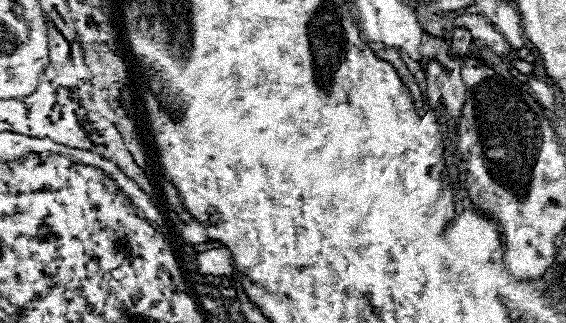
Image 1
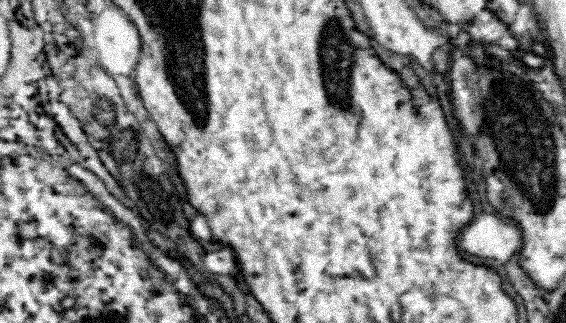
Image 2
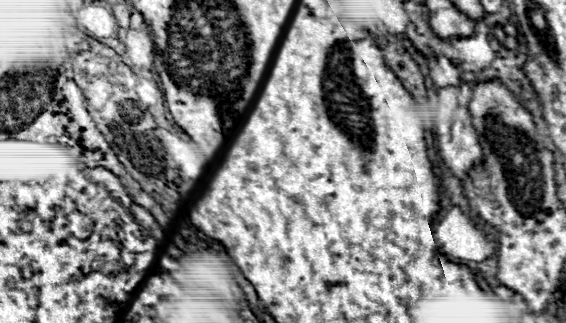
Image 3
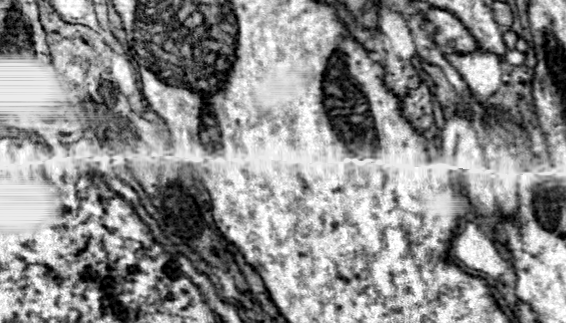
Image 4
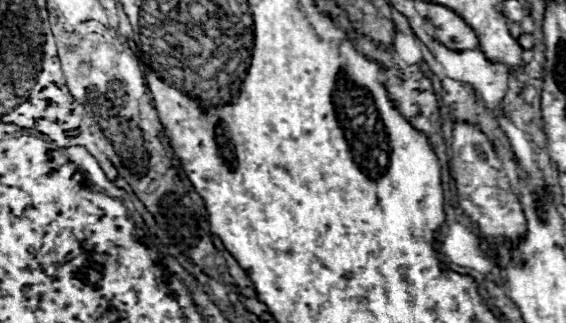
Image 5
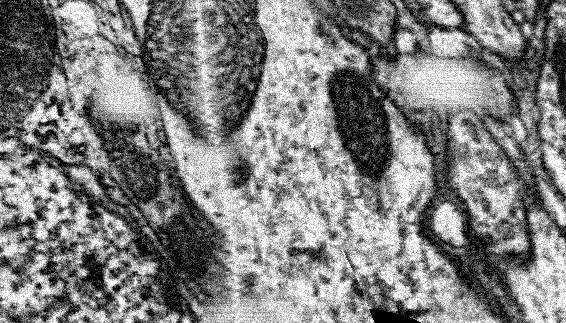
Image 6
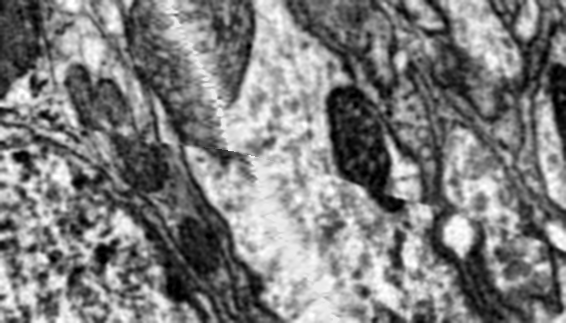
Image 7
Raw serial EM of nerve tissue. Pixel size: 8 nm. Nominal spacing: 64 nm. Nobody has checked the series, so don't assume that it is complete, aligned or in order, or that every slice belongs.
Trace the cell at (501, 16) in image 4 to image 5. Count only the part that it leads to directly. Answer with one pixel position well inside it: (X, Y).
(513, 9)

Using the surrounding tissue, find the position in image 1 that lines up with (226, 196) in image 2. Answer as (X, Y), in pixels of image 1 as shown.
(221, 201)

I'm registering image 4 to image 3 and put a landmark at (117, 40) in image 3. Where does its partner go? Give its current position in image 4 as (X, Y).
(93, 22)

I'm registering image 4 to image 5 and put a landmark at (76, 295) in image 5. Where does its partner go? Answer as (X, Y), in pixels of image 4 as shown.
(83, 295)

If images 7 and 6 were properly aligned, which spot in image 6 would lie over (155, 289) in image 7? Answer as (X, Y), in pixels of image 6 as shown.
(147, 299)

